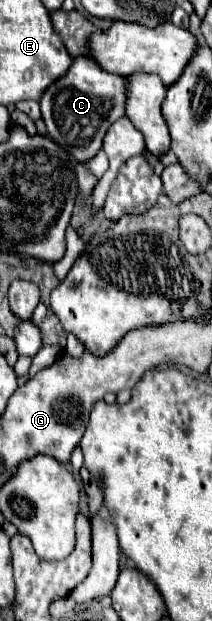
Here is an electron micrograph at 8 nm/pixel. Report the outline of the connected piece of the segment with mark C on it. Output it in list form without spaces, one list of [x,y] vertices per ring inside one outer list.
[[[80,56],[74,58],[70,70],[52,82],[42,98],[42,118],[48,128],[48,136],[58,142],[70,156],[80,162],[90,160],[100,148],[102,138],[112,122],[124,116],[124,102],[126,102],[126,82],[118,74],[104,72],[92,60]]]

